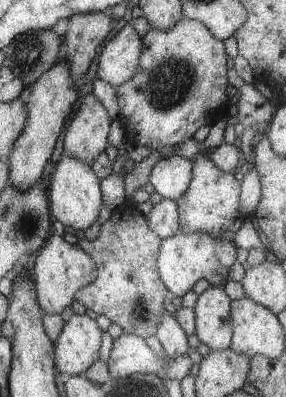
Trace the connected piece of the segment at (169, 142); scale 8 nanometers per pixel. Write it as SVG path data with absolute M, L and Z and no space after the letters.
M182 19L171 31L151 31L142 37L142 57L138 73L129 82L114 87L119 105L118 121L123 126L125 138L129 146L141 145L155 150L157 153L165 146L174 146L193 137L193 133L203 127L211 126L213 121L223 117L225 113L225 89L227 89L227 55L221 40L216 37L206 24L196 19Z

